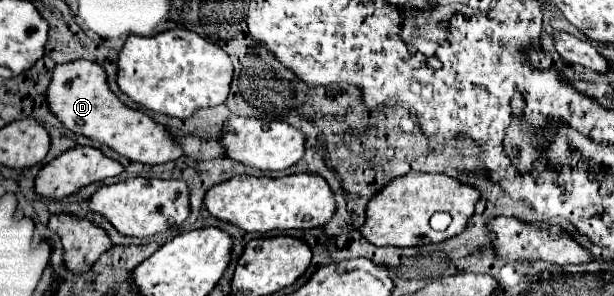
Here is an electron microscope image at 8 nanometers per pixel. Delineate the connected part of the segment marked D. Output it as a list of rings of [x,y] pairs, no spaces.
[[[77,59],[65,65],[55,65],[47,87],[47,105],[51,113],[73,133],[97,139],[131,161],[167,163],[183,155],[183,151],[171,143],[171,137],[163,131],[163,125],[155,123],[151,117],[147,121],[145,111],[127,107],[109,91],[105,71],[93,61]]]

